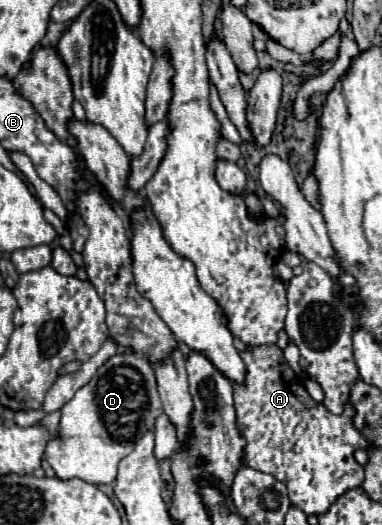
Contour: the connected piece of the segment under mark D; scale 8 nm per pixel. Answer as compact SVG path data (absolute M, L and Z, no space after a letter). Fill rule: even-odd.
M116 353L110 357L92 377L88 385L84 385L64 407L62 407L62 419L56 439L52 439L46 447L44 459L52 465L56 471L56 477L62 481L68 479L82 479L86 483L102 485L102 483L114 483L118 473L118 463L130 455L134 449L134 443L138 437L142 437L148 429L154 427L156 417L162 413L160 397L156 391L156 379L150 363L136 353Z

